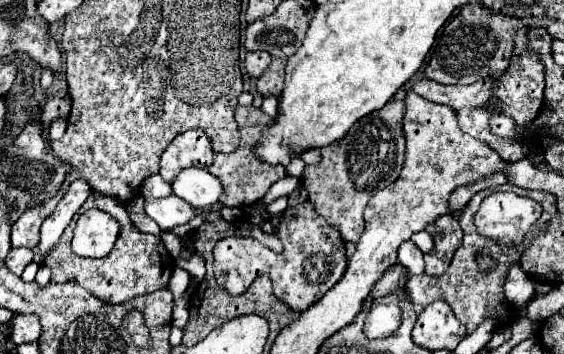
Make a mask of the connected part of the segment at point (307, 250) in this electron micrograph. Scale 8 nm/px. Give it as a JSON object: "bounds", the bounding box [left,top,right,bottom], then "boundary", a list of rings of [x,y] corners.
{"bounds":[214,202,348,312],"boundary":[[[310,202],[286,208],[280,224],[276,226],[276,236],[282,240],[282,254],[274,254],[254,238],[222,238],[214,246],[216,282],[228,294],[238,296],[254,282],[256,276],[268,274],[274,294],[292,310],[304,312],[314,302],[318,302],[334,286],[334,282],[338,282],[338,278],[342,278],[342,270],[346,270],[348,262],[344,240],[336,228],[330,228],[328,222],[316,214]]]}

